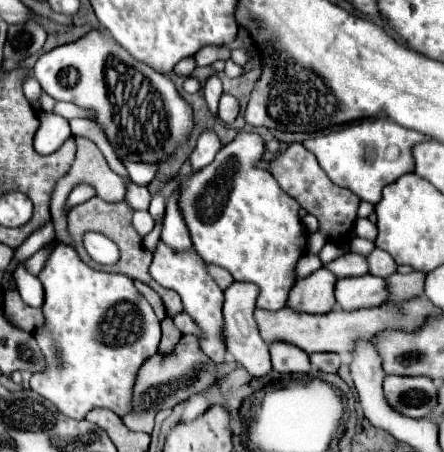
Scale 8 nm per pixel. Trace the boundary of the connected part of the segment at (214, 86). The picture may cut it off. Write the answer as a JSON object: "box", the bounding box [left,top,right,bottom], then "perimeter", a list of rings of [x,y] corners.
{"box":[204,75,222,115],"perimeter":[[[212,75],[206,85],[204,85],[204,95],[206,95],[206,103],[210,107],[210,111],[216,115],[218,113],[218,99],[222,95],[222,81],[218,79],[218,75]]]}

